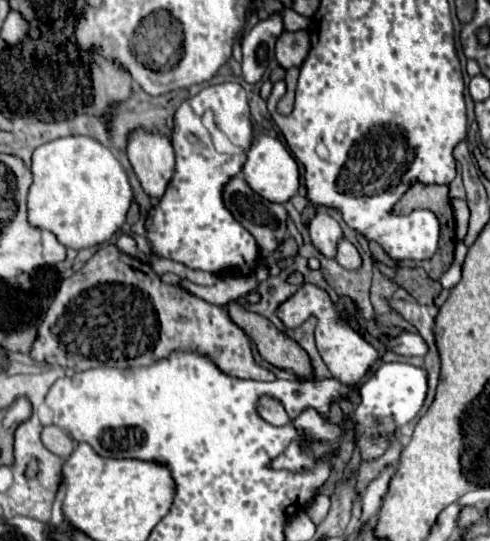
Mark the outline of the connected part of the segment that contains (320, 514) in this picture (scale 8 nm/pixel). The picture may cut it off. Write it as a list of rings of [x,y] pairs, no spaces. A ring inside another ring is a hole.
[[[318,494],[314,498],[314,502],[306,508],[306,514],[314,520],[314,524],[320,524],[326,518],[328,510],[330,510],[330,498],[324,496],[324,494]]]

